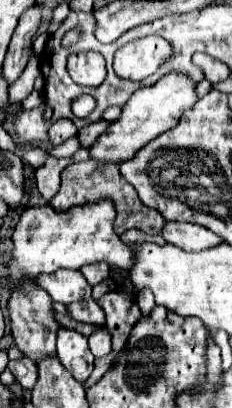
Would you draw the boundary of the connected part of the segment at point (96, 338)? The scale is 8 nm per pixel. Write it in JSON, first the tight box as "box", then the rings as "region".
{"box":[88,327,112,357],"region":[[[106,327],[96,329],[88,337],[88,341],[90,341],[90,351],[92,351],[94,357],[104,357],[104,355],[108,355],[112,351],[112,347],[110,347],[110,335],[108,335]]]}

